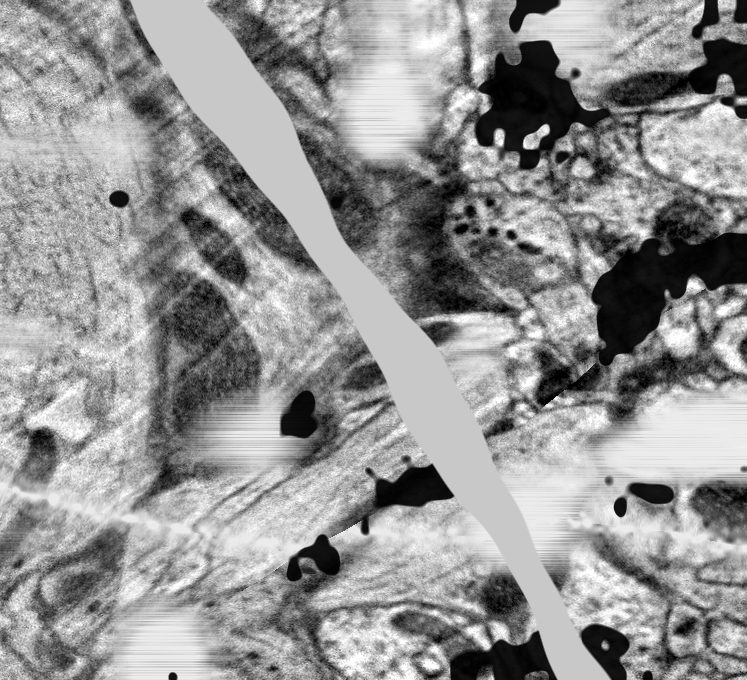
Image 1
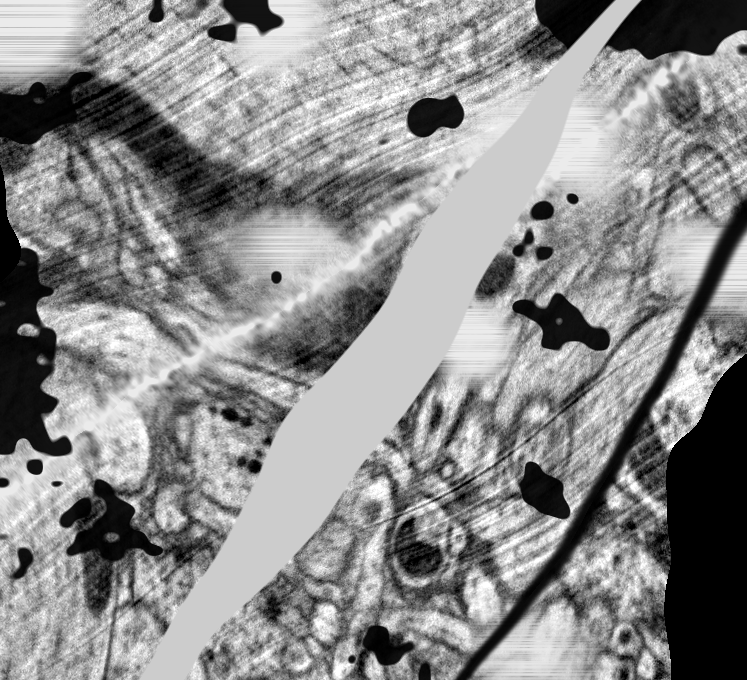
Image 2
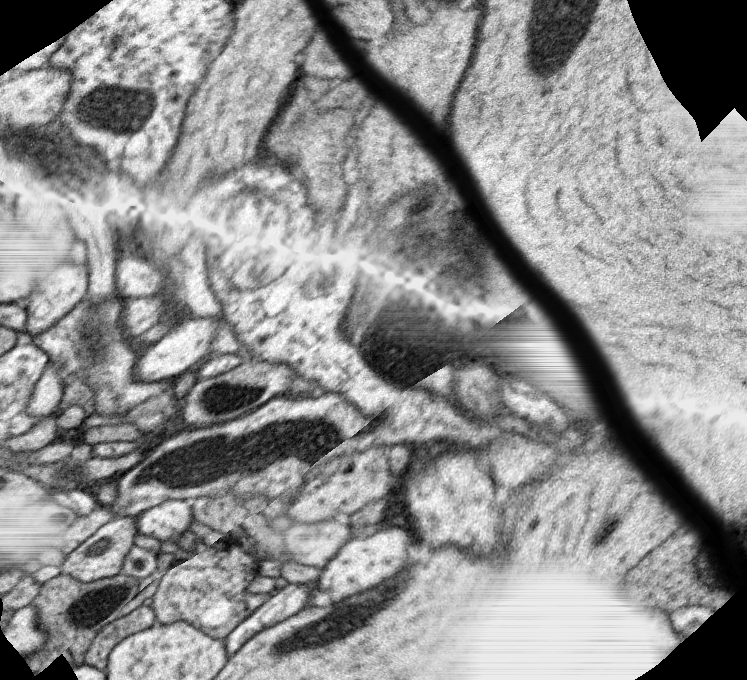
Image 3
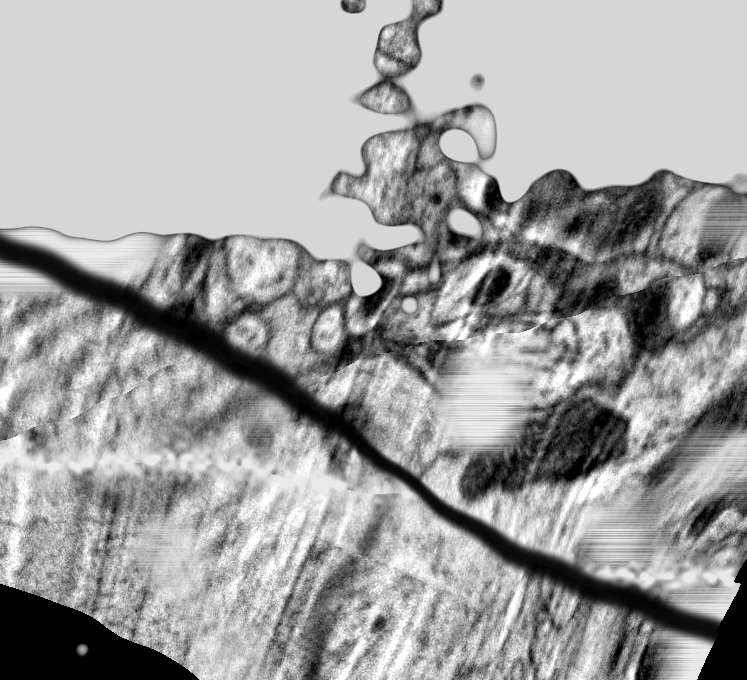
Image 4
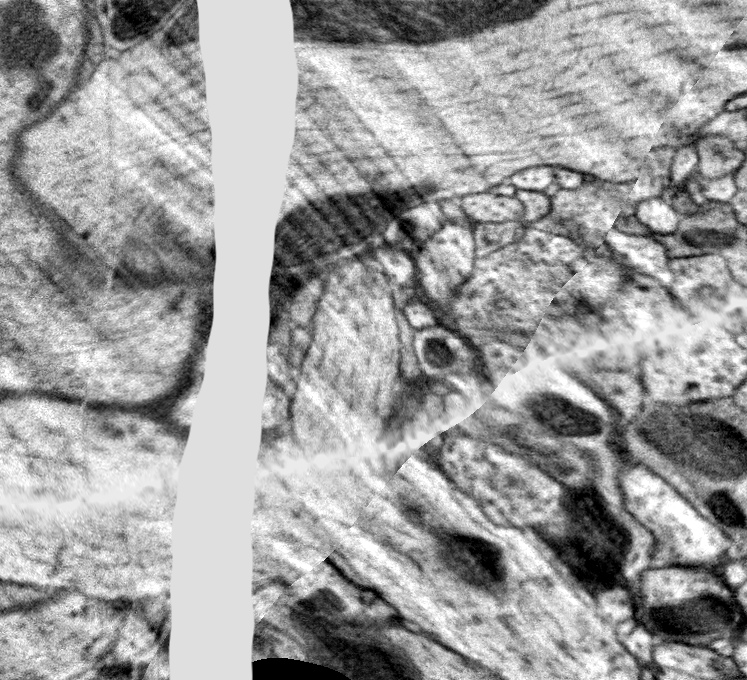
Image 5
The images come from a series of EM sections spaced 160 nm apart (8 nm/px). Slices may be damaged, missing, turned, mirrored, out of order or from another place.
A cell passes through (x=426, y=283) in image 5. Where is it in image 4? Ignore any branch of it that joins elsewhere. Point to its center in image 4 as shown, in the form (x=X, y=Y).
(x=262, y=257)

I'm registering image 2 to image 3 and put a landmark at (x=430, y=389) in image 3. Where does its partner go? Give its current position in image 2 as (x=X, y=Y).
(x=251, y=361)

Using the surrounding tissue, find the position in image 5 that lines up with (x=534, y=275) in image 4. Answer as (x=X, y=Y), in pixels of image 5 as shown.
(x=611, y=466)

